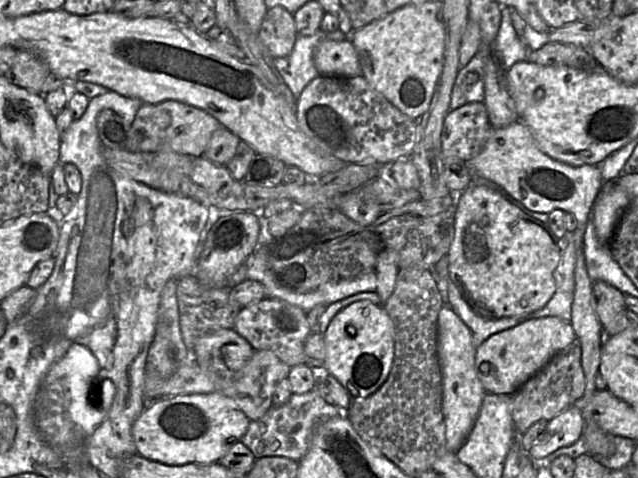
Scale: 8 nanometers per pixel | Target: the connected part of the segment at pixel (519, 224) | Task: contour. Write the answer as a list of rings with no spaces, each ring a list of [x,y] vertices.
[[[470,185],[457,194],[455,235],[447,259],[450,280],[465,300],[480,316],[492,319],[527,315],[543,308],[556,290],[554,271],[567,246],[567,235],[560,241],[547,223],[527,215],[489,187]]]

